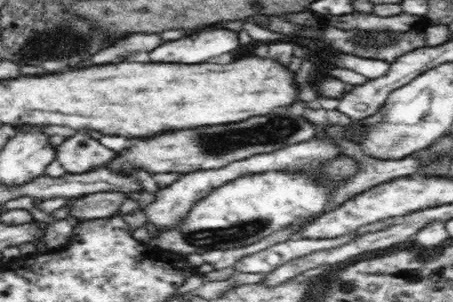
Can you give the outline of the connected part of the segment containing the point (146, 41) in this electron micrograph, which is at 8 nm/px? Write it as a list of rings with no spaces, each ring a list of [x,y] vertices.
[[[132,34],[127,39],[117,42],[113,47],[101,49],[96,55],[92,55],[91,60],[92,63],[100,65],[118,63],[118,61],[132,59],[136,53],[150,53],[160,43],[157,35]]]

